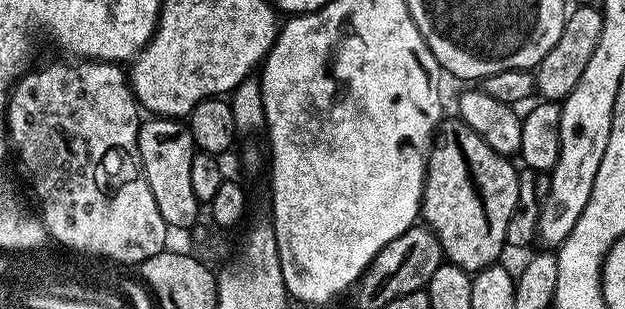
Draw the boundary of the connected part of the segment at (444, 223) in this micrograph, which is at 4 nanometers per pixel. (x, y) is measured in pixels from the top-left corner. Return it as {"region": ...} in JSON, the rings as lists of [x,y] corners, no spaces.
{"region":[[[452,117],[452,119],[445,118],[436,129],[432,140],[432,150],[428,152],[428,172],[424,178],[422,219],[426,226],[438,237],[438,241],[444,250],[445,260],[458,265],[463,271],[475,273],[481,271],[483,267],[490,267],[501,258],[500,254],[506,251],[506,225],[510,225],[510,213],[514,213],[514,205],[518,201],[518,181],[520,180],[517,164],[515,162],[512,164],[512,162],[513,160],[509,156],[499,155],[497,151],[490,149],[490,145],[486,145],[486,141],[482,141],[482,137],[478,137],[478,133],[474,133],[474,129],[470,129],[458,117]]]}

